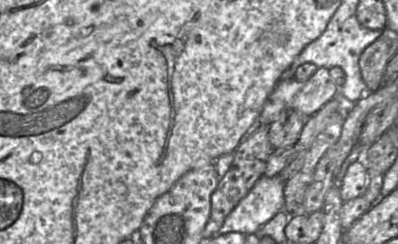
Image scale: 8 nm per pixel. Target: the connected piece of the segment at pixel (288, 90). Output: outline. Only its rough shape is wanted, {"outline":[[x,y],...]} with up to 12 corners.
{"outline":[[327,68],[280,79],[258,125],[286,109],[311,117],[338,93]]}

